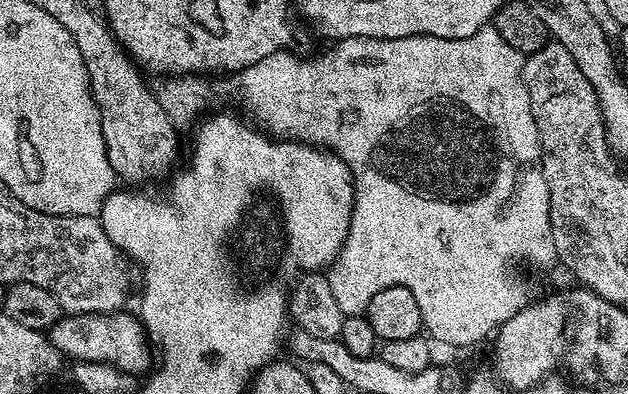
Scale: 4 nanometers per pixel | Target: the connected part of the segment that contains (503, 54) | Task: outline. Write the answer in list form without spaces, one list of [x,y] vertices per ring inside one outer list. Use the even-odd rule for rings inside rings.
[[[492,24],[475,32],[475,36],[466,38],[342,38],[330,46],[333,47],[318,58],[296,58],[289,54],[293,52],[288,49],[276,50],[271,56],[263,56],[263,60],[243,68],[236,78],[237,94],[241,97],[242,104],[249,109],[248,117],[258,127],[282,140],[308,142],[310,146],[319,146],[335,153],[351,172],[354,191],[349,234],[327,270],[335,301],[346,316],[364,315],[367,304],[371,304],[371,299],[378,292],[383,292],[383,288],[411,288],[415,301],[419,304],[422,323],[427,324],[428,337],[443,340],[456,348],[473,346],[485,337],[488,339],[507,320],[511,320],[515,312],[530,305],[529,282],[521,271],[521,265],[541,270],[544,266],[557,262],[555,240],[551,236],[549,223],[549,189],[541,171],[541,141],[535,128],[535,116],[531,112],[529,93],[525,81],[521,79],[526,55],[511,48],[511,44],[507,44],[507,40],[499,36]]]

